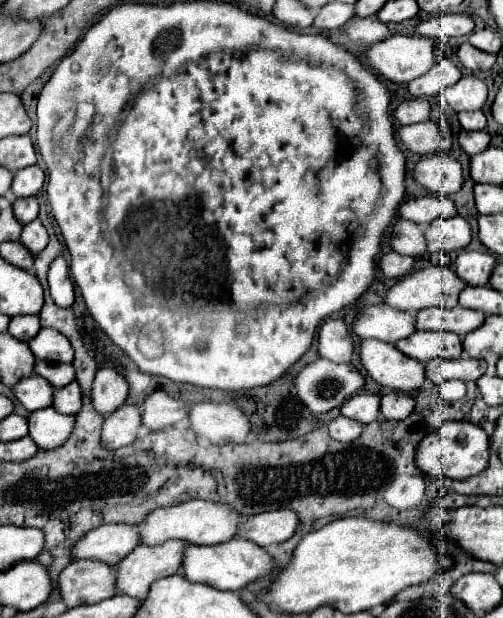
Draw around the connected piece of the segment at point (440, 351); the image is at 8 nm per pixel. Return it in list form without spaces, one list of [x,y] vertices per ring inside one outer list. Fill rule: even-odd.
[[[417,331],[407,339],[397,341],[399,351],[409,355],[463,355],[459,335],[447,331]]]

